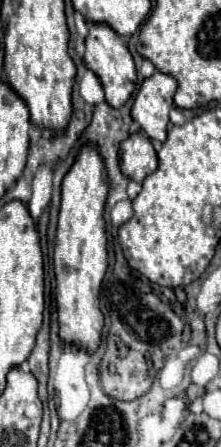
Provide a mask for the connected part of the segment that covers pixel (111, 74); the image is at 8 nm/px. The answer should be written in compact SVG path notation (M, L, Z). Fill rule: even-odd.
M91 24L89 28L89 36L85 40L85 66L95 72L95 76L99 78L99 82L103 84L105 90L105 100L111 108L121 108L129 96L135 90L135 82L137 82L137 72L135 72L135 64L133 64L133 56L127 50L127 46L119 40L119 36L105 24Z

